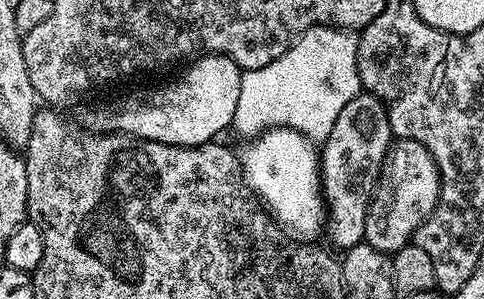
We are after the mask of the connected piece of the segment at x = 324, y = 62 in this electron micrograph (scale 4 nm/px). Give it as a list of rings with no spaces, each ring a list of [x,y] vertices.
[[[311,27],[306,35],[300,35],[297,42],[286,51],[277,61],[268,67],[253,69],[244,74],[243,92],[237,97],[237,113],[233,131],[243,135],[251,131],[254,136],[270,131],[272,127],[280,125],[294,131],[303,132],[306,139],[319,145],[324,140],[326,132],[331,130],[331,123],[337,121],[340,107],[347,104],[347,100],[357,94],[357,45],[359,36],[349,31],[340,31],[338,27]]]

